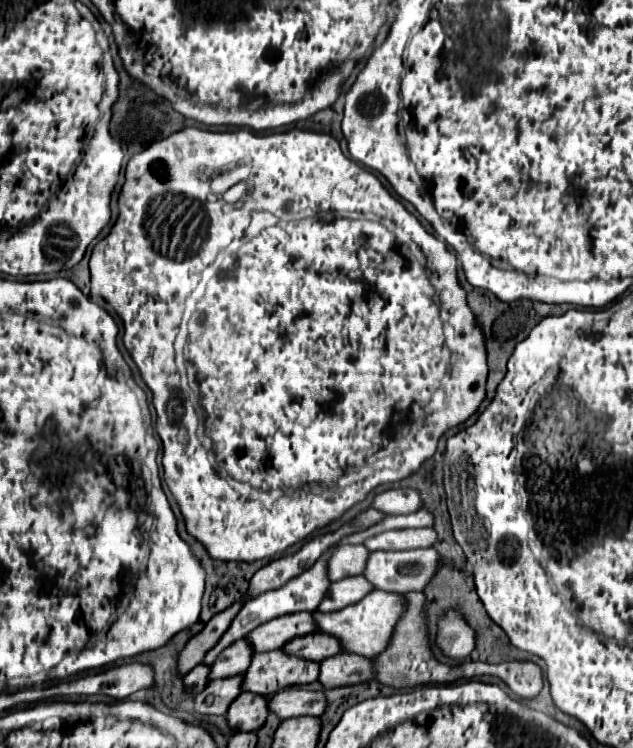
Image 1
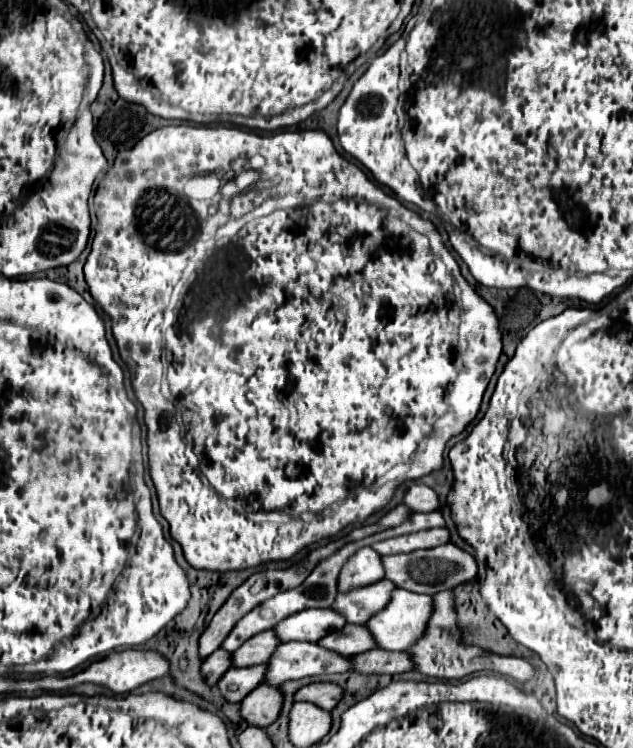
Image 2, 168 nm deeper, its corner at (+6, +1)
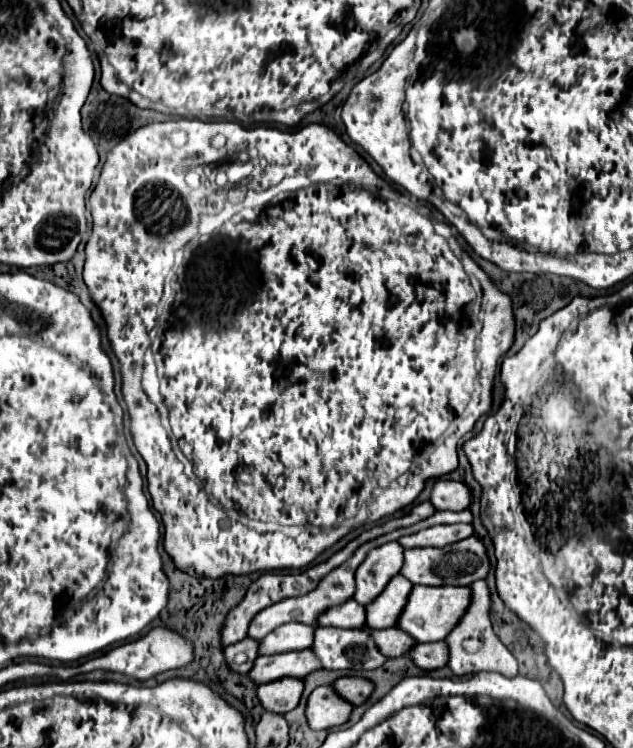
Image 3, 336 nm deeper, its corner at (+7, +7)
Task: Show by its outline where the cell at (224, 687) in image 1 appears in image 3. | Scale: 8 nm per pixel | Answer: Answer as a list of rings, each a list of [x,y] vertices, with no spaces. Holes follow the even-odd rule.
[[[305,649],[259,657],[249,671],[249,677],[253,677],[255,683],[263,685],[281,677],[307,677],[317,669],[321,669],[321,663],[317,661],[313,649]]]

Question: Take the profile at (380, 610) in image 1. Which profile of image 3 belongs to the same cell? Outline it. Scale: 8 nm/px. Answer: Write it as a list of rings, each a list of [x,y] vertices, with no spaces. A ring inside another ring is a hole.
[[[415,585],[413,593],[409,595],[409,601],[401,613],[401,621],[397,627],[407,631],[419,643],[441,641],[457,627],[461,617],[467,613],[469,603],[471,603],[471,589],[469,587],[423,587],[423,585]]]

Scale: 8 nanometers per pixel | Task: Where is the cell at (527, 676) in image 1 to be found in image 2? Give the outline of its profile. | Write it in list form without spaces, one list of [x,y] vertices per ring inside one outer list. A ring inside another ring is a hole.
[[[440,591],[432,595],[432,615],[430,621],[422,633],[422,637],[406,649],[412,661],[412,669],[436,679],[464,679],[470,673],[476,671],[494,671],[504,677],[514,679],[516,683],[524,685],[534,677],[534,665],[520,657],[502,657],[502,655],[488,655],[486,651],[478,651],[476,647],[462,647],[458,639],[458,629],[454,623],[454,603],[450,599],[448,591]]]

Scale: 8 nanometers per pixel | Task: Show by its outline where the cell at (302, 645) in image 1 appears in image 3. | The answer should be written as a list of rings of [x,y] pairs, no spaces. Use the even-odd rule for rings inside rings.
[[[397,627],[381,629],[381,631],[371,629],[371,633],[373,633],[373,639],[377,641],[381,653],[385,653],[385,657],[403,657],[417,645],[417,641],[409,633],[397,629]]]

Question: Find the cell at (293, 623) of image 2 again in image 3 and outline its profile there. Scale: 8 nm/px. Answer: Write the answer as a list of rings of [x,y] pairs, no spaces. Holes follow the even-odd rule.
[[[347,601],[345,605],[339,605],[337,609],[327,609],[319,617],[321,627],[345,627],[345,629],[355,629],[363,627],[367,619],[365,607],[359,605],[357,601]]]

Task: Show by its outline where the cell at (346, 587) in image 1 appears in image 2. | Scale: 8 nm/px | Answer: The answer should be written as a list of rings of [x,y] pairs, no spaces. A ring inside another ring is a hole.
[[[380,579],[348,593],[338,591],[332,609],[342,613],[348,623],[362,625],[370,615],[374,615],[374,611],[380,611],[390,601],[392,589],[396,589],[394,583],[390,583],[388,579]]]

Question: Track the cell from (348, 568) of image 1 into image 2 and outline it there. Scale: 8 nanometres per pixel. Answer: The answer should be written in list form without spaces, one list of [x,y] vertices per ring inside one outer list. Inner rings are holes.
[[[362,547],[352,557],[348,557],[344,567],[340,569],[338,589],[350,591],[354,587],[376,583],[378,579],[382,579],[380,555],[372,547]]]

